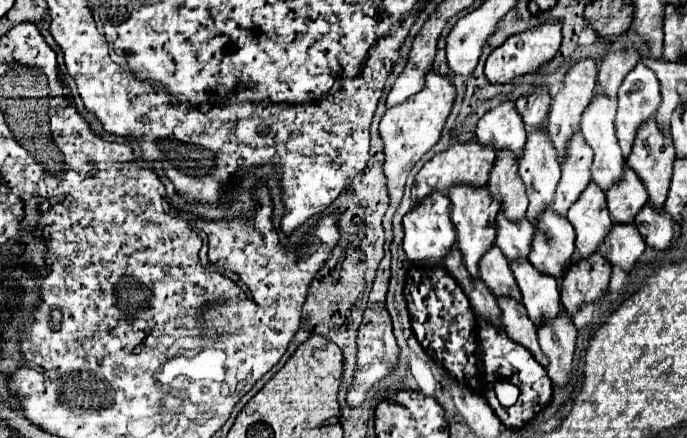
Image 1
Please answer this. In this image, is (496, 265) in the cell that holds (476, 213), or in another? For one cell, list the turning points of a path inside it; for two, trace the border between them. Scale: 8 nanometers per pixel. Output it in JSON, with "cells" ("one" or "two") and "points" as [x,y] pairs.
{"cells":"two","points":[[480,280],[481,259],[485,256],[485,253],[489,252],[489,249],[493,248],[493,245],[495,244]]}

